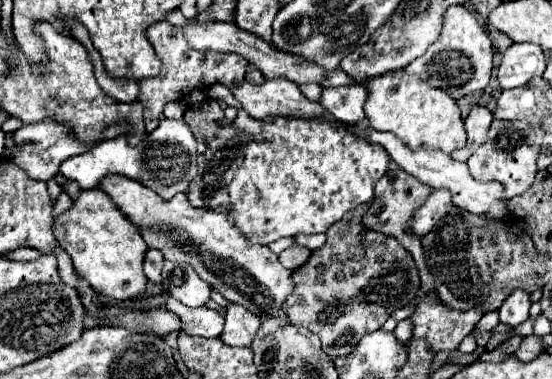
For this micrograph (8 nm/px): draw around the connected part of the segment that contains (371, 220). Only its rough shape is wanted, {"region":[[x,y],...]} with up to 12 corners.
{"region":[[402,168],[376,184],[364,226],[394,236],[416,260],[426,294],[438,292],[410,218],[432,188]]}

